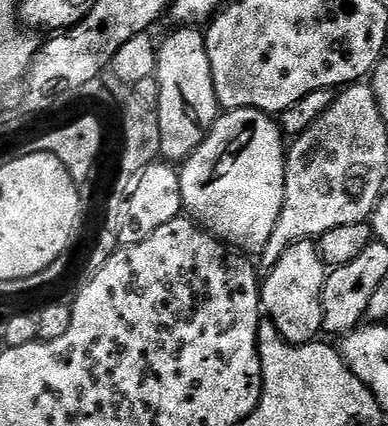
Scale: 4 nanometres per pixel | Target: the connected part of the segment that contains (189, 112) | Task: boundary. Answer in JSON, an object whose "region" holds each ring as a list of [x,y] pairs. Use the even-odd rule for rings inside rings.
{"region":[[[193,26],[175,28],[157,46],[158,62],[154,77],[157,82],[157,113],[161,128],[162,157],[172,164],[182,163],[206,138],[221,107],[213,88],[213,72],[209,68],[207,39],[202,29]],[[159,102],[159,106],[158,106]]]}

